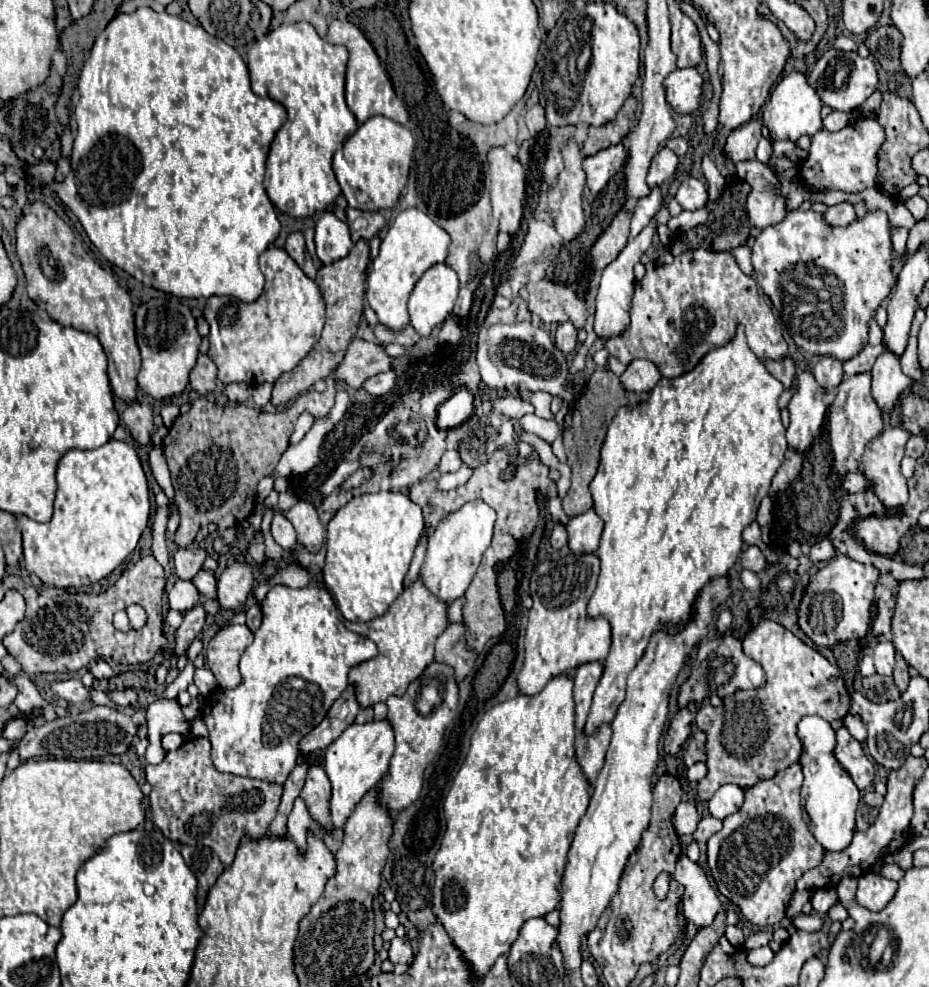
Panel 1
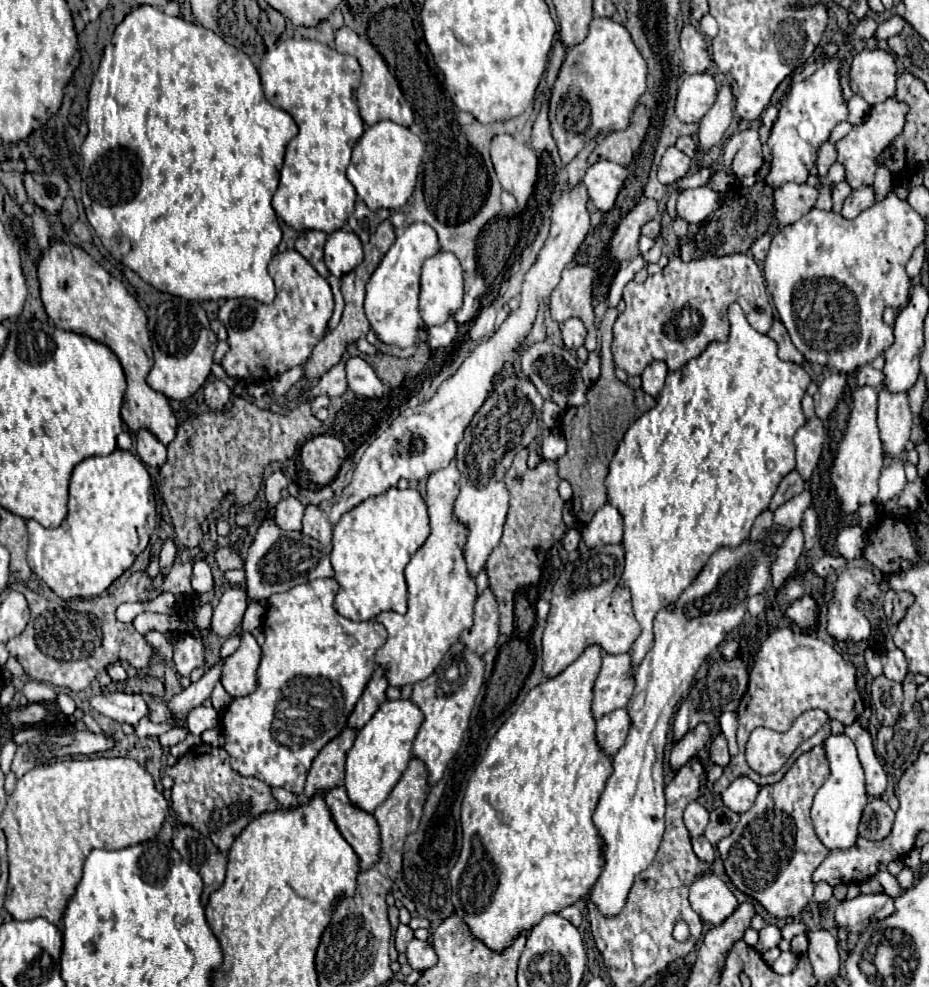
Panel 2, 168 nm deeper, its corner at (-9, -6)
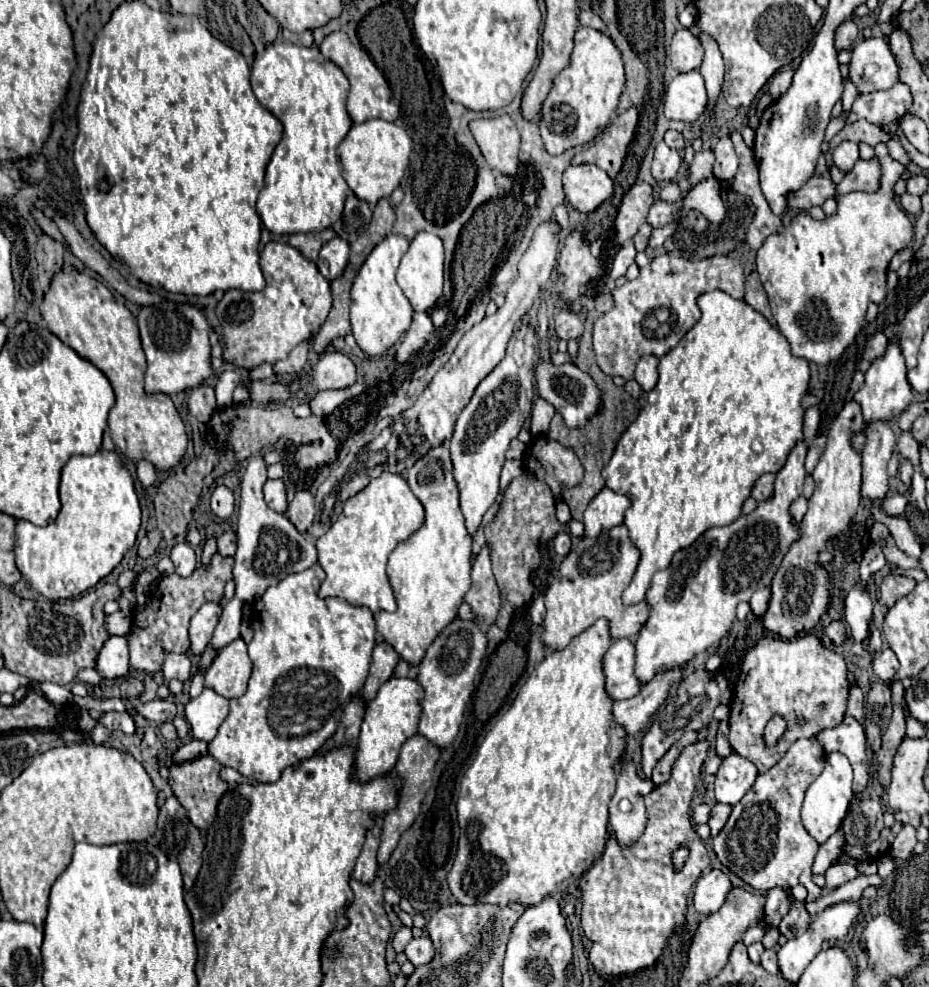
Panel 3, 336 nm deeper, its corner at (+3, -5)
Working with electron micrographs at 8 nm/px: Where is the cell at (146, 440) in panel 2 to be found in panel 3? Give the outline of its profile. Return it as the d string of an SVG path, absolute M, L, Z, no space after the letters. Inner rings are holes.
M139 461L137 463L137 477L139 477L145 491L149 491L151 487L157 485L157 475L155 475L155 469L149 461Z

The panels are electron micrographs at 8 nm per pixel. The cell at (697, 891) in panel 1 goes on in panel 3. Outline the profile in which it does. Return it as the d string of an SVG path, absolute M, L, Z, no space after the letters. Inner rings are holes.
M711 869L709 873L701 875L695 885L695 909L703 915L711 915L721 909L727 893L731 891L731 881L727 873L721 869Z

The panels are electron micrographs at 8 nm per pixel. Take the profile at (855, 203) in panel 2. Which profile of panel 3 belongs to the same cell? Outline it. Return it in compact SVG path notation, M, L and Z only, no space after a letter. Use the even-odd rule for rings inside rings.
M871 157L867 161L859 159L859 163L855 163L855 167L837 185L837 195L847 195L851 191L875 193L879 189L879 175L881 167L877 157Z

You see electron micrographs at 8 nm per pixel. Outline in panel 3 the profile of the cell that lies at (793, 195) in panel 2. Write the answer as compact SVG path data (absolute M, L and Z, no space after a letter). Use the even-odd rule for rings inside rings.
M815 175L805 183L805 187L789 197L789 207L795 211L805 211L809 207L823 205L831 197L835 197L835 183L829 177Z

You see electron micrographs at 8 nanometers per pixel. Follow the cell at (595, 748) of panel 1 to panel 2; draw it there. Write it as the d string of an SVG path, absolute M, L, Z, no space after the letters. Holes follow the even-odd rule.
M625 708L605 714L597 720L597 744L605 756L613 756L625 742L631 720Z

